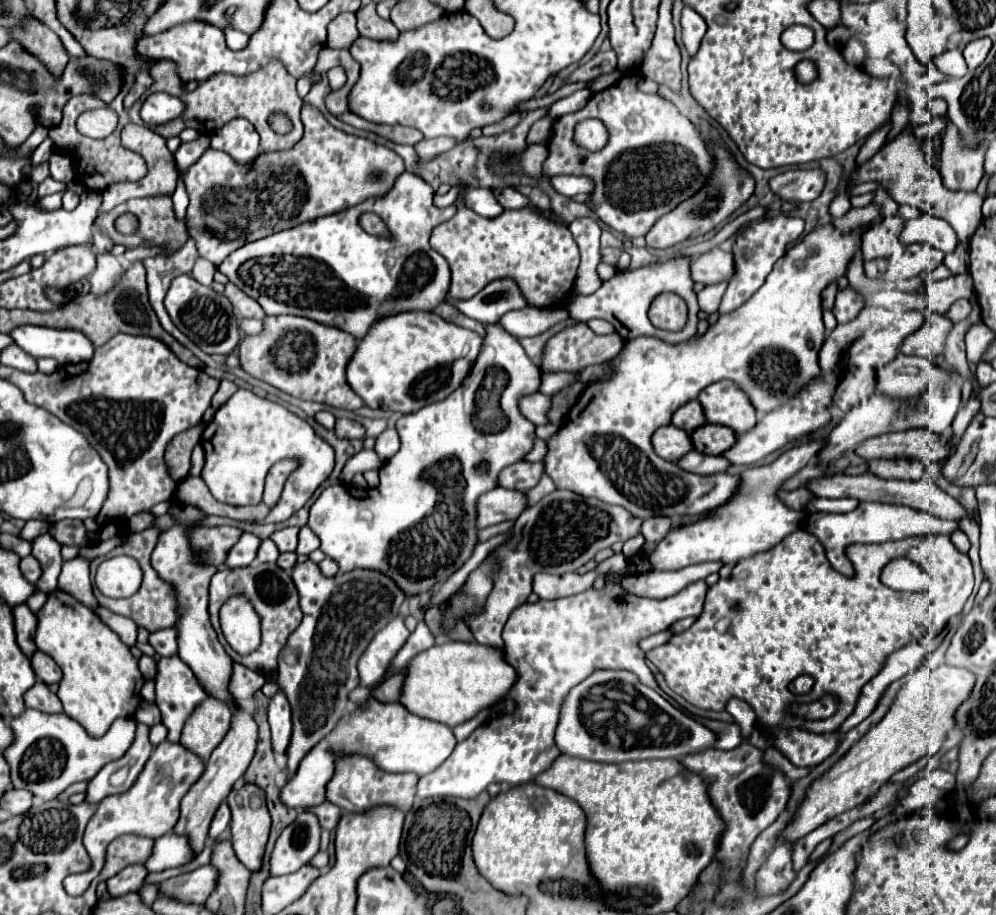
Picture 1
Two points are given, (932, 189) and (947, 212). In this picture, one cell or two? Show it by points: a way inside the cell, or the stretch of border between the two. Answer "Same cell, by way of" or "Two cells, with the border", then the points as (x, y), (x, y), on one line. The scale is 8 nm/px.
Same cell, by way of (943, 202)

